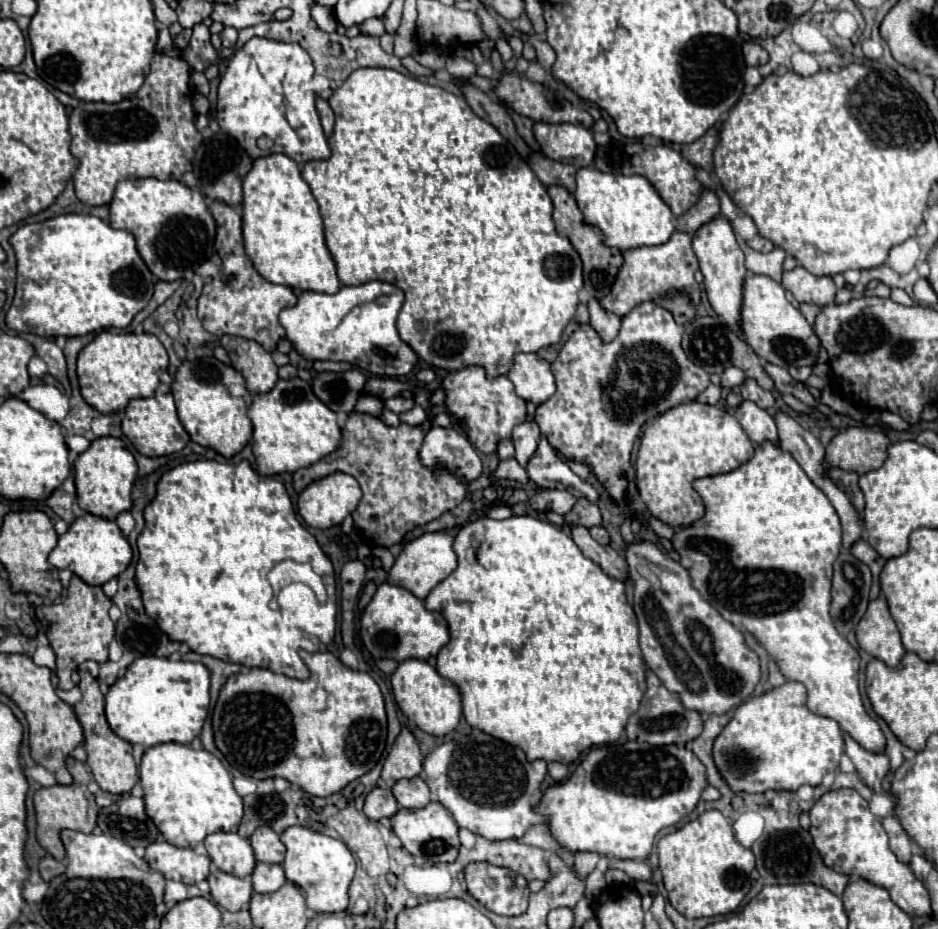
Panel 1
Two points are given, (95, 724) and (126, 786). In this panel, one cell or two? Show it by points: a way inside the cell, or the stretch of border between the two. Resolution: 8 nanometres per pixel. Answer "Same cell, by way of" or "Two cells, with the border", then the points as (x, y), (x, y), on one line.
Same cell, by way of (119, 753)

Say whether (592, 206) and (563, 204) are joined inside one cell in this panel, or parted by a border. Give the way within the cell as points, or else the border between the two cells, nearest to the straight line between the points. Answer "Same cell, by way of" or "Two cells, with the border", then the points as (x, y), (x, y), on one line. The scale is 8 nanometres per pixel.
Two cells, with the border (575, 197), (575, 201), (578, 208), (582, 211), (585, 221), (597, 226), (604, 233), (606, 237), (605, 243), (608, 246), (619, 248), (624, 252)

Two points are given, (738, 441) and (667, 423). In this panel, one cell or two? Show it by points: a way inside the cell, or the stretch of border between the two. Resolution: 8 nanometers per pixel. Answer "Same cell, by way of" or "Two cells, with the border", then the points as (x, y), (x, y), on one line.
Same cell, by way of (731, 447), (713, 442), (691, 435)

